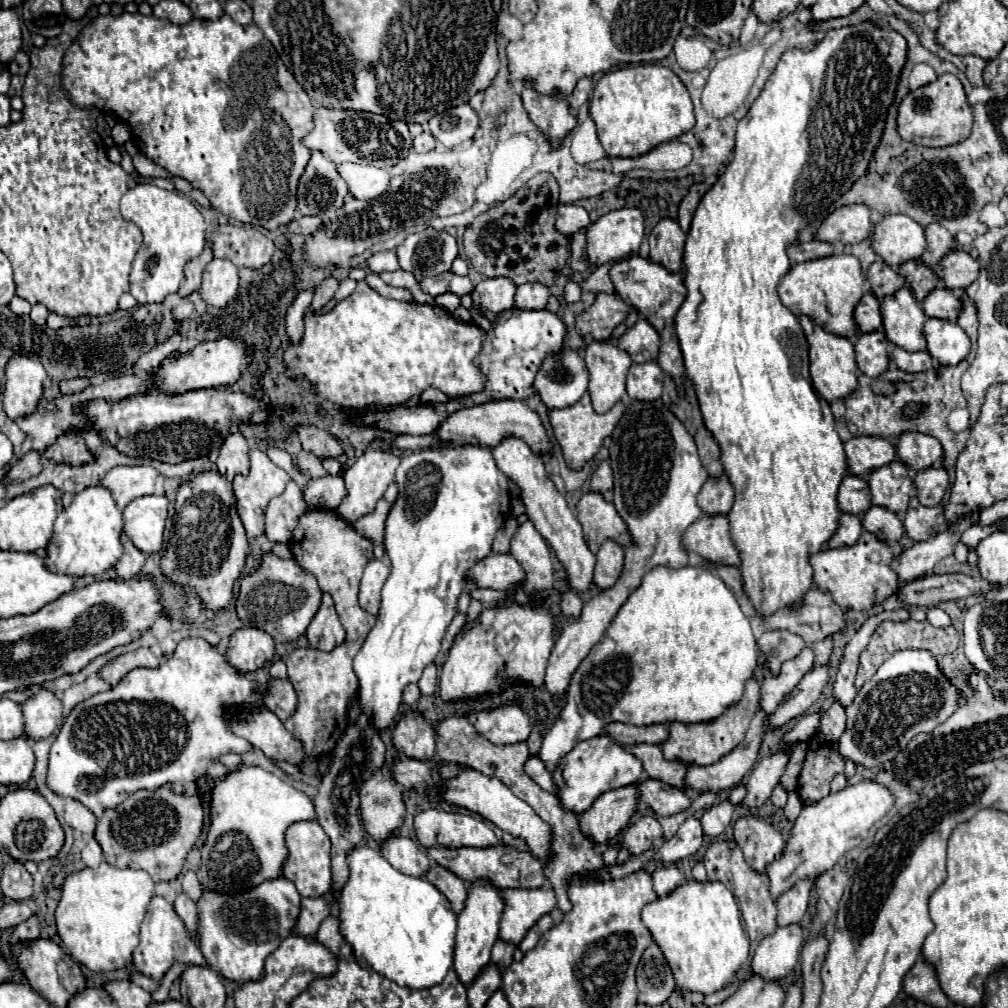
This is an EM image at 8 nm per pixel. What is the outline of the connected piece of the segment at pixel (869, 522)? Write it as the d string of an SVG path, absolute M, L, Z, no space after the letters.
M872 506L862 520L864 520L864 530L876 534L884 532L884 540L888 540L888 544L898 542L904 534L902 520L884 506Z

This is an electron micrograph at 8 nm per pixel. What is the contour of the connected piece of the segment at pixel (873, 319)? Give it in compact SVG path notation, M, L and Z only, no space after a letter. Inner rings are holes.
M872 292L862 296L862 300L858 302L858 306L854 310L854 318L856 318L856 324L862 332L874 332L874 330L882 328L880 302Z

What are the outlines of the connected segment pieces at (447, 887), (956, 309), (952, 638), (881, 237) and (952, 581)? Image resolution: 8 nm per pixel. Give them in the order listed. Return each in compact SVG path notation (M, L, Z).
M432 860L428 872L426 872L426 880L436 884L436 888L440 888L440 892L444 892L444 896L450 900L452 910L458 914L460 908L464 908L464 896L466 896L466 882L462 878L458 878L456 874L452 874L450 870L442 868L440 864L436 864Z
M936 288L926 296L926 300L922 302L922 308L924 312L928 312L928 316L956 320L962 312L962 300L954 296L954 292L948 288Z
M906 620L906 622L882 622L868 646L862 650L860 654L860 664L858 664L858 674L856 674L856 686L860 688L866 680L870 680L876 672L876 668L888 658L892 656L892 652L898 652L898 650L904 650L904 648L924 648L924 650L930 650L934 656L942 656L942 654L950 654L958 648L960 644L960 636L958 632L954 630L954 626L948 626L948 628L936 628L932 626L928 620L924 622L916 622L916 620Z
M906 214L884 216L884 220L874 226L872 248L888 266L898 268L900 264L924 254L924 228Z
M944 574L944 576L922 576L914 582L908 582L900 588L900 598L906 604L914 604L920 608L934 606L946 600L968 598L972 594L986 594L996 590L996 584L980 576L966 576L966 574Z

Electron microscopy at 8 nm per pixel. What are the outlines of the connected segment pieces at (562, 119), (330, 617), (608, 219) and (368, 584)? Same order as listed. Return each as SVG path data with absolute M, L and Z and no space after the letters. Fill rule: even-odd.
M528 82L522 88L522 102L528 118L538 126L538 130L552 144L552 148L558 148L564 136L576 126L576 118L570 114L570 108L564 100L540 96Z
M324 594L320 610L316 612L314 620L306 628L306 638L312 648L324 650L324 652L330 652L344 642L346 632L338 620L330 594Z
M620 208L600 216L588 228L588 258L600 266L636 254L644 238L644 214L640 208Z
M370 560L366 570L364 570L364 576L360 580L360 592L358 592L358 602L360 606L370 612L370 614L378 614L380 610L380 590L388 578L388 572L390 568L380 562L380 560Z

